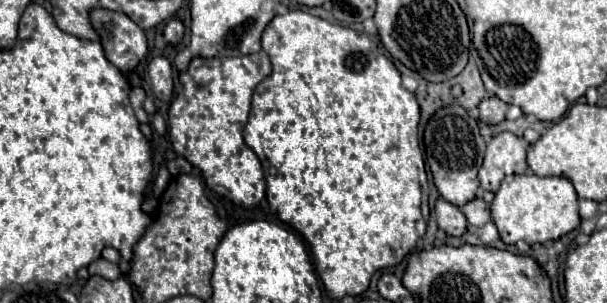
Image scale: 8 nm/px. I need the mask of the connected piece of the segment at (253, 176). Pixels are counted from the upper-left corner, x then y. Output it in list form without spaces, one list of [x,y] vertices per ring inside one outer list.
[[[265,50],[237,58],[193,58],[185,72],[179,72],[181,90],[169,106],[169,136],[177,154],[185,156],[191,166],[199,168],[205,184],[243,208],[253,208],[265,198],[265,178],[257,154],[243,142],[243,126],[251,110],[253,88],[271,74],[271,62]]]

